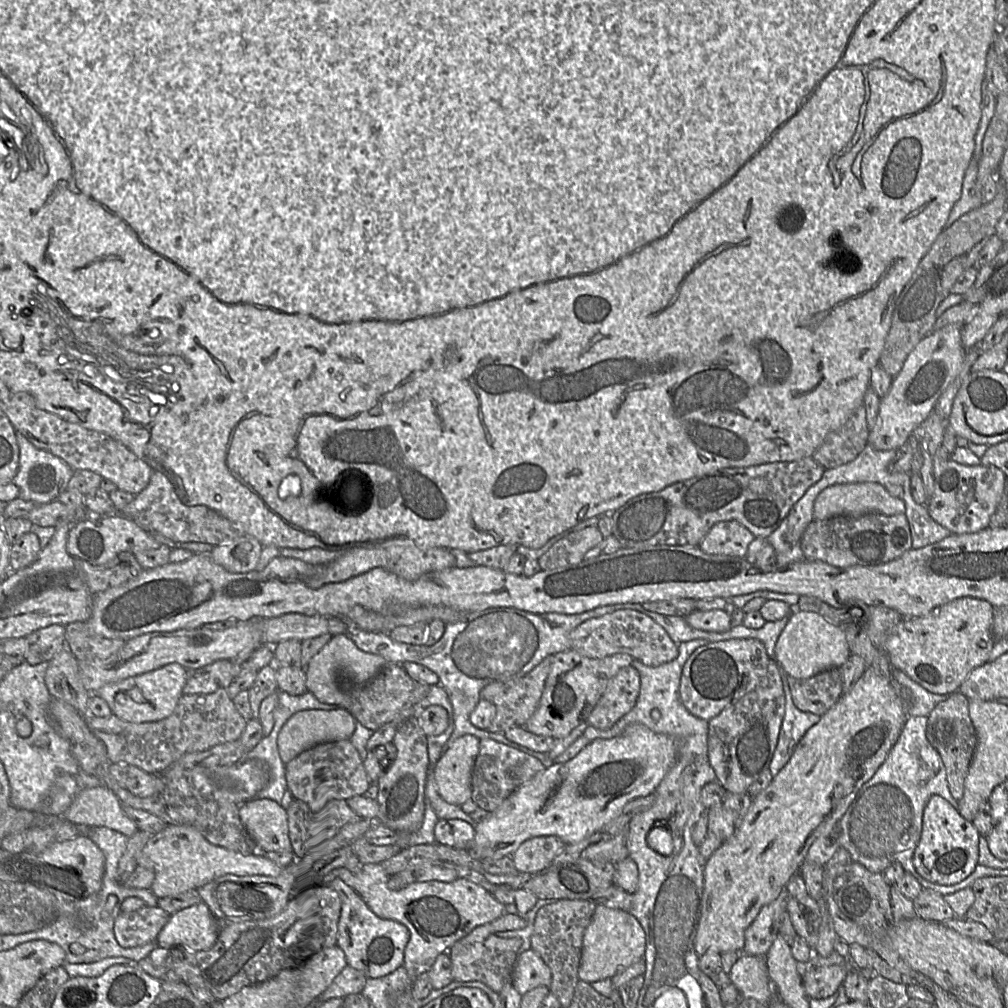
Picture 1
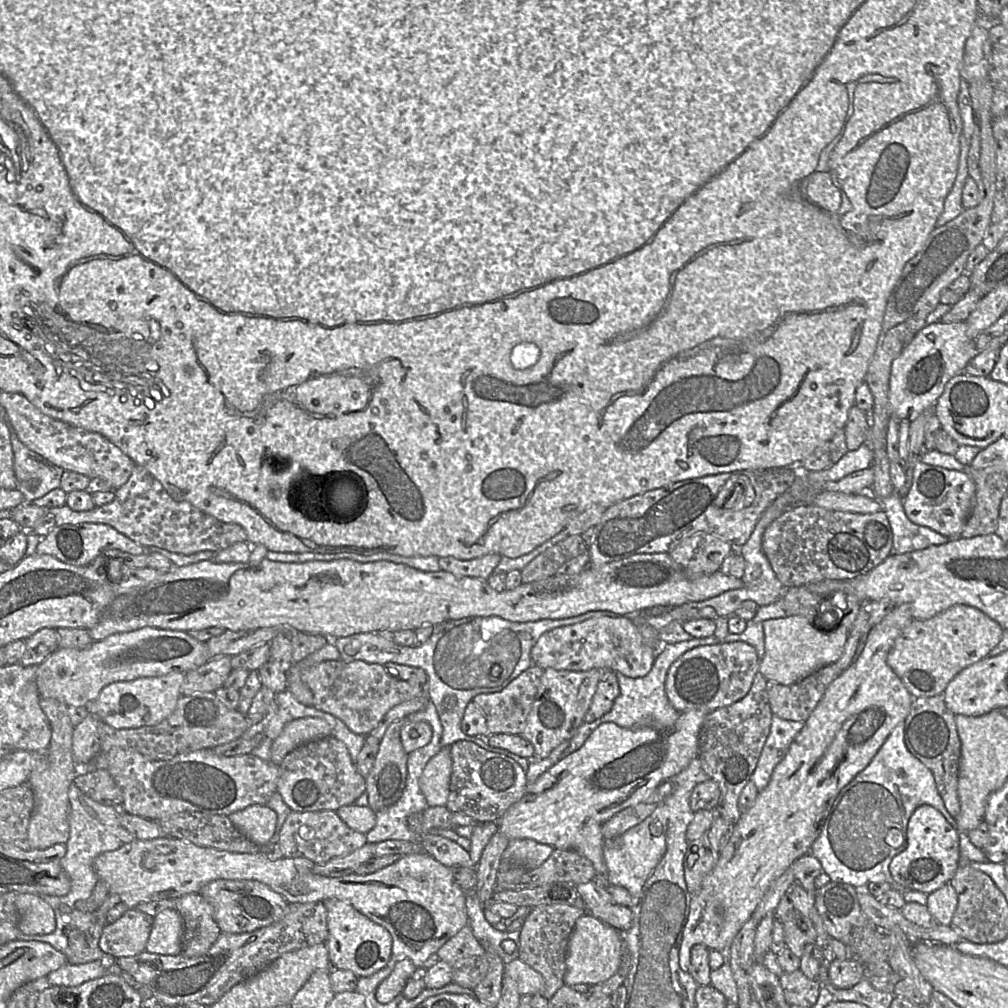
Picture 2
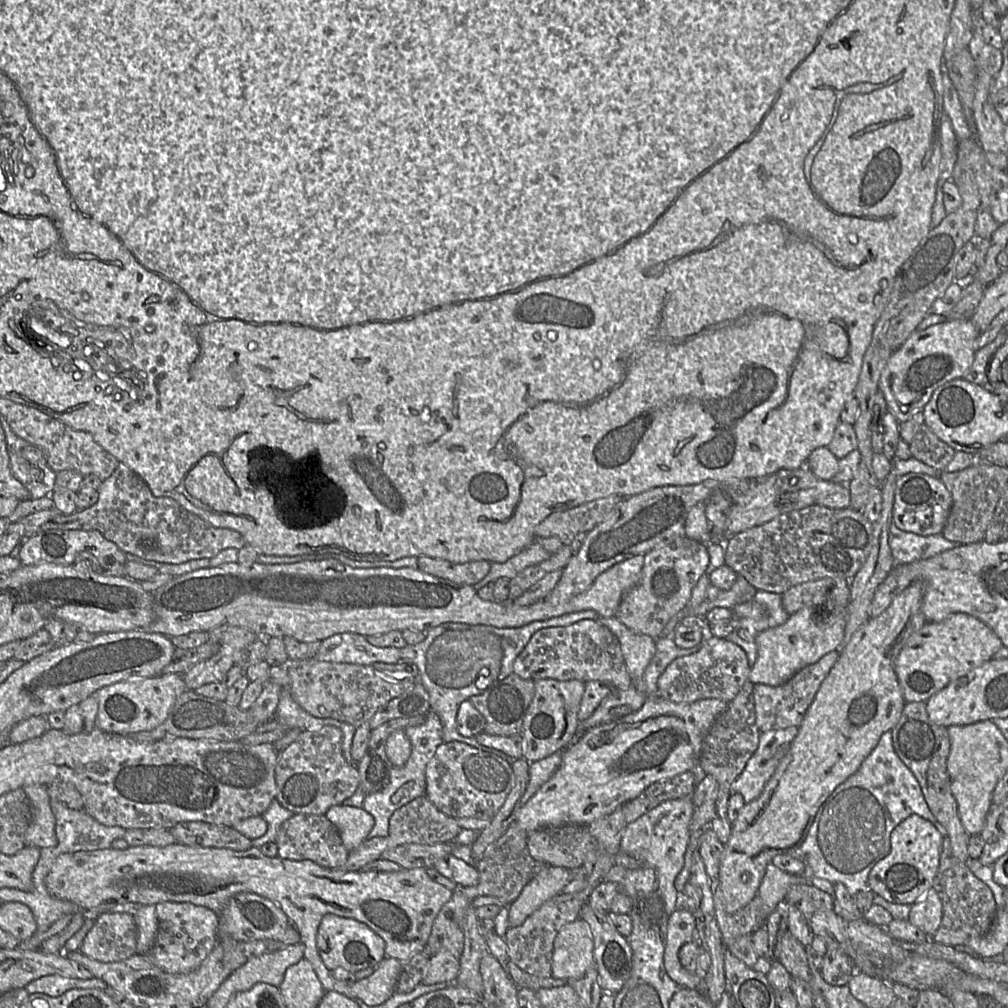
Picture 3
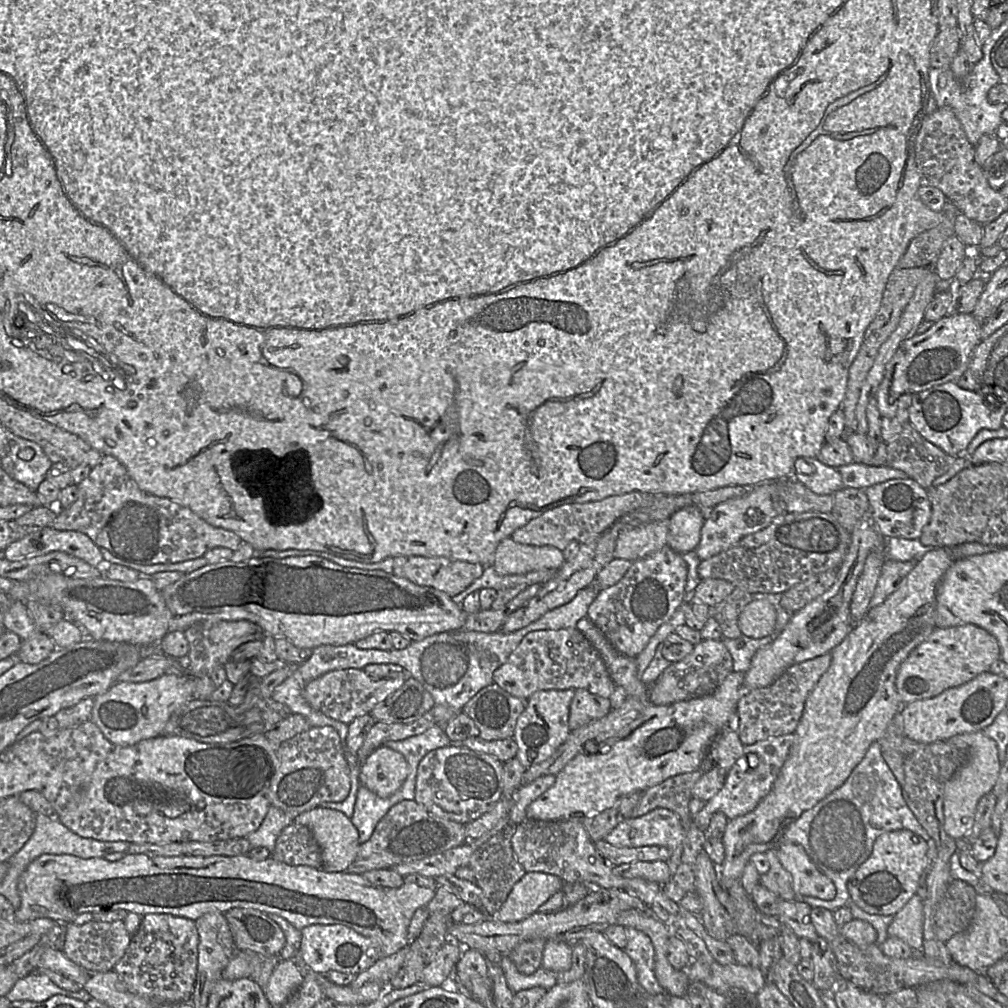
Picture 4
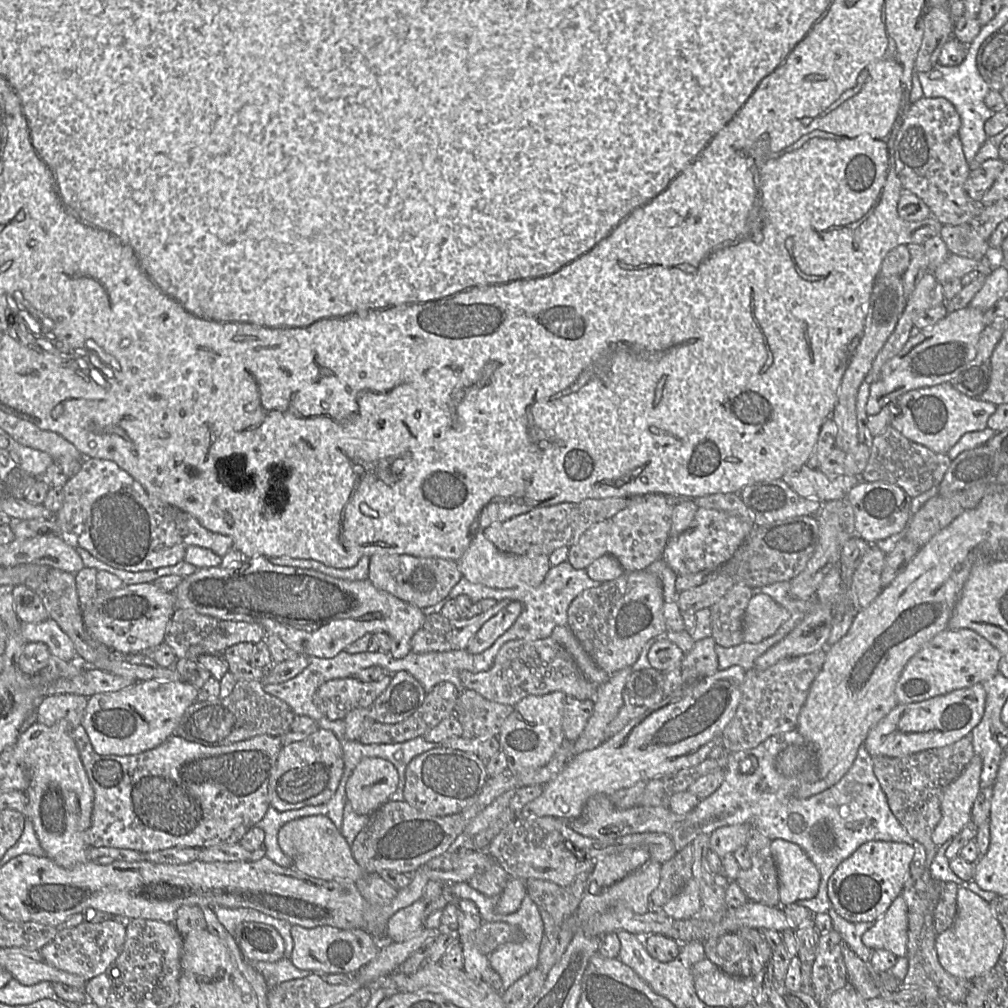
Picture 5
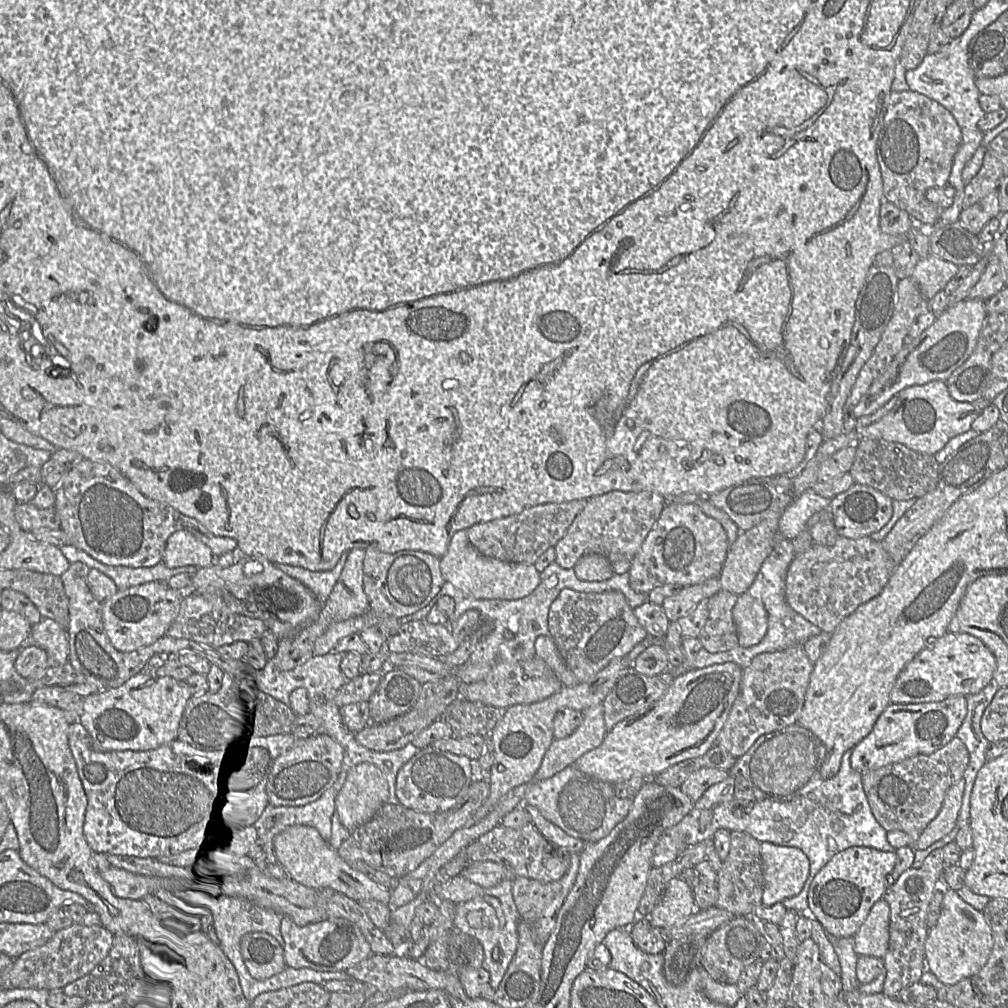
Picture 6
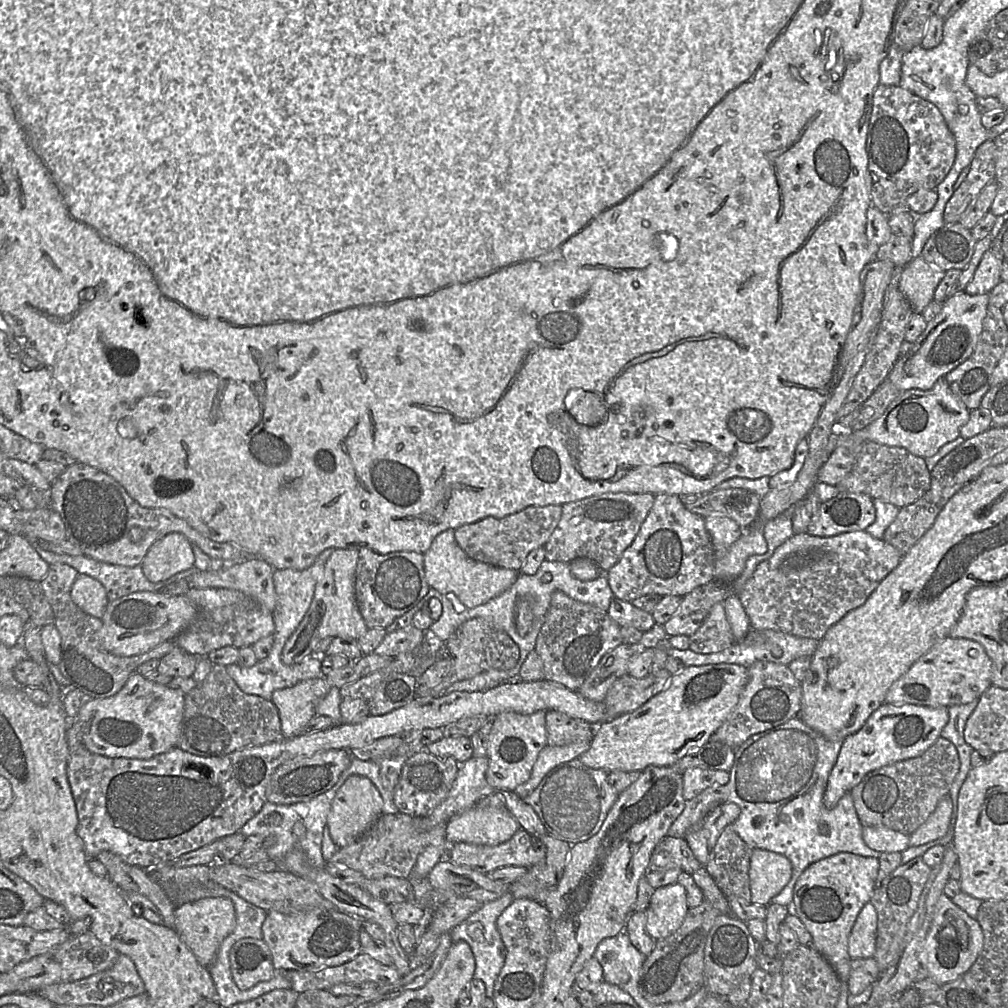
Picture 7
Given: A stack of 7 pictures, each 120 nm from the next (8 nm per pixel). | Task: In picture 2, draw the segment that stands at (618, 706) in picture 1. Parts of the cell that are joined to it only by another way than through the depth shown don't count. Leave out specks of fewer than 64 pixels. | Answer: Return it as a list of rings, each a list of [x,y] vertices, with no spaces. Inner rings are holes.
[[[605,670],[597,685],[588,711],[584,716],[584,723],[593,722],[608,713],[620,693],[616,672]]]

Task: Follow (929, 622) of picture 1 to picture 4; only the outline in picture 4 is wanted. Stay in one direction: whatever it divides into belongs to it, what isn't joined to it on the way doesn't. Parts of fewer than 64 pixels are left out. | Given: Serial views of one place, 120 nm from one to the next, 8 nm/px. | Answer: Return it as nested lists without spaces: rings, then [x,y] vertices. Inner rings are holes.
[[[973,624],[936,627],[900,664],[896,690],[902,705],[933,698],[948,688],[965,684],[989,671],[991,665],[999,659],[997,639],[983,628]]]

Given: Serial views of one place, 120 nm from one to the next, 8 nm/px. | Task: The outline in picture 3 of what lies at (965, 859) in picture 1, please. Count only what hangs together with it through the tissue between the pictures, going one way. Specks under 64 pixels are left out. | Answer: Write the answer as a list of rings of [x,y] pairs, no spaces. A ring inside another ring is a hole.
[[[917,814],[902,821],[891,832],[889,854],[878,861],[869,872],[869,889],[887,902],[906,905],[915,903],[934,885],[943,839],[933,823]]]

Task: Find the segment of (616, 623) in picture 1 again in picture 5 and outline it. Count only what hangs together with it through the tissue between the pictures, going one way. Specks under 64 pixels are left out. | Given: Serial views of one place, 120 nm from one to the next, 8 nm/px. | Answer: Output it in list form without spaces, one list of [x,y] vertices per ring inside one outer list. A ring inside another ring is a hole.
[[[551,637],[529,641],[516,639],[505,643],[498,651],[492,667],[484,672],[460,672],[463,690],[473,690],[485,699],[515,706],[530,695],[545,695],[560,691],[578,700],[593,700],[600,685],[589,682],[570,653]]]

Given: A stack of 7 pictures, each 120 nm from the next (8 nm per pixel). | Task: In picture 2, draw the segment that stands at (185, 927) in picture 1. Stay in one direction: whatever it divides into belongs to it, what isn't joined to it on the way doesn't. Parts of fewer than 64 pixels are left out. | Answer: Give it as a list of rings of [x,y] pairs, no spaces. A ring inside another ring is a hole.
[[[165,909],[153,917],[145,951],[162,955],[180,955],[184,924],[179,912]]]

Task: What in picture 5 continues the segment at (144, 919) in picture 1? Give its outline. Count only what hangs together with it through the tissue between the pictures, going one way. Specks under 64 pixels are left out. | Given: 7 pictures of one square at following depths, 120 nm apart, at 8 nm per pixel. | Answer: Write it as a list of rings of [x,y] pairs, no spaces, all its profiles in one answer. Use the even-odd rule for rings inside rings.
[[[119,920],[102,923],[83,922],[73,928],[60,927],[56,937],[39,951],[51,966],[79,975],[89,981],[104,973],[121,954],[126,938],[126,928]]]

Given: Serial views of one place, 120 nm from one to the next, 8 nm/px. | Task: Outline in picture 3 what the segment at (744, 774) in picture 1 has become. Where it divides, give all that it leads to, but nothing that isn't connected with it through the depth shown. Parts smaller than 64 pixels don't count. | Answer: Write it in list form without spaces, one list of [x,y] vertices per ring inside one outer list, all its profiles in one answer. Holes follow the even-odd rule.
[[[747,680],[736,697],[728,703],[725,712],[718,717],[705,734],[701,746],[699,764],[706,775],[713,777],[719,785],[715,816],[709,828],[716,833],[720,842],[724,845],[729,840],[732,829],[732,824],[727,818],[728,802],[731,796],[730,787],[755,753],[761,735],[756,725],[753,689],[754,684]]]

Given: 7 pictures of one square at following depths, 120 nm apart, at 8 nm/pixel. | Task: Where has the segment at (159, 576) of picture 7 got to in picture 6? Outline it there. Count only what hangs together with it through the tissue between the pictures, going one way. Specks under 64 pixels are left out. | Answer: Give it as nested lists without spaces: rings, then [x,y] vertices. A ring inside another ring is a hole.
[[[187,530],[174,532],[167,540],[162,563],[168,568],[208,567],[215,563],[211,549]]]

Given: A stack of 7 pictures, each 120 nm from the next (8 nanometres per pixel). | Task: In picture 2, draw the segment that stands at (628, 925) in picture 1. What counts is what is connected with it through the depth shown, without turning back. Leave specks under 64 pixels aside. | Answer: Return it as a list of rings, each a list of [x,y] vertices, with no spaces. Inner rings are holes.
[[[586,912],[577,919],[569,938],[564,984],[573,987],[577,984],[596,985],[606,981],[620,969],[625,950],[626,945],[619,930]]]

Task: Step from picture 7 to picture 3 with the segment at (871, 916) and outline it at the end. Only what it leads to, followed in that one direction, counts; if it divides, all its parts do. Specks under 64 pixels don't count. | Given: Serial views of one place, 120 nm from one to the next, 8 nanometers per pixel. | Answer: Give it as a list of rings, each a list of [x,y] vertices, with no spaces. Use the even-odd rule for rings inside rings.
[[[931,888],[922,898],[911,905],[908,921],[932,936],[942,919],[942,902],[937,891]]]

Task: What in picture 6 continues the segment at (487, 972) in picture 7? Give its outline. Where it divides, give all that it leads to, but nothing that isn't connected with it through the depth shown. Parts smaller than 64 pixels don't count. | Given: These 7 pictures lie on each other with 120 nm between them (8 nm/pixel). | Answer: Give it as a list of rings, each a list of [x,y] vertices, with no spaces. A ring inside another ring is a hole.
[[[504,879],[497,885],[485,888],[475,898],[455,905],[454,929],[474,937],[482,946],[484,958],[482,968],[490,974],[490,985],[496,991],[513,959],[518,945],[517,925],[521,920],[512,895],[512,881]],[[473,911],[482,911],[482,926],[474,928],[468,924],[468,915]]]

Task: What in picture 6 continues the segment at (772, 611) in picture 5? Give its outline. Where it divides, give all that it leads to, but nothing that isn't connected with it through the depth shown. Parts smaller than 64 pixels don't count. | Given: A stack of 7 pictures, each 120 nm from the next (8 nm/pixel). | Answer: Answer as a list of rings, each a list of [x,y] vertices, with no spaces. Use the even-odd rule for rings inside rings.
[[[747,592],[738,596],[732,616],[737,628],[738,646],[750,647],[765,637],[768,614],[764,605]]]

